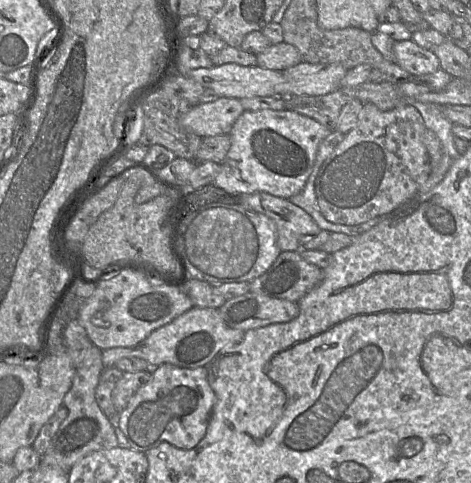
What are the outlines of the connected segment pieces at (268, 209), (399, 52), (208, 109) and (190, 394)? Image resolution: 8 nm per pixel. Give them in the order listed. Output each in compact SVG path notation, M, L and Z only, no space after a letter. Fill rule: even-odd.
M266 192L244 195L250 209L273 219L277 226L277 244L281 251L300 251L300 239L321 231L314 219L289 199Z
M412 40L395 41L393 52L395 63L412 76L429 75L440 69L438 57Z
M219 97L213 102L198 103L193 106L188 112L181 115L180 124L189 132L199 135L200 137L229 134L234 122L244 111L240 99Z
M167 363L151 369L151 379L134 393L127 407L117 416L117 423L130 448L145 453L162 442L184 450L194 448L206 434L217 401L216 394L208 382L206 368L181 368Z

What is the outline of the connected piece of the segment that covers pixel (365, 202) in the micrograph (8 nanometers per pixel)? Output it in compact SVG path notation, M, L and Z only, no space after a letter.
M364 103L357 125L344 135L343 140L324 161L316 177L315 192L319 211L324 218L342 225L361 224L390 213L413 199L431 173L429 155L422 141L426 129L421 114L413 106L381 111L372 103Z

